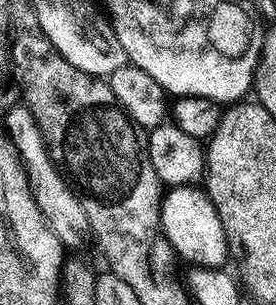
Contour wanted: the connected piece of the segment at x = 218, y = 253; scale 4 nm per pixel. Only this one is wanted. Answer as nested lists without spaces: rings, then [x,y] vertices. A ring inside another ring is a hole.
[[[175,185],[165,190],[162,199],[162,234],[183,262],[203,269],[221,269],[231,256],[224,226],[205,188],[198,185]]]

